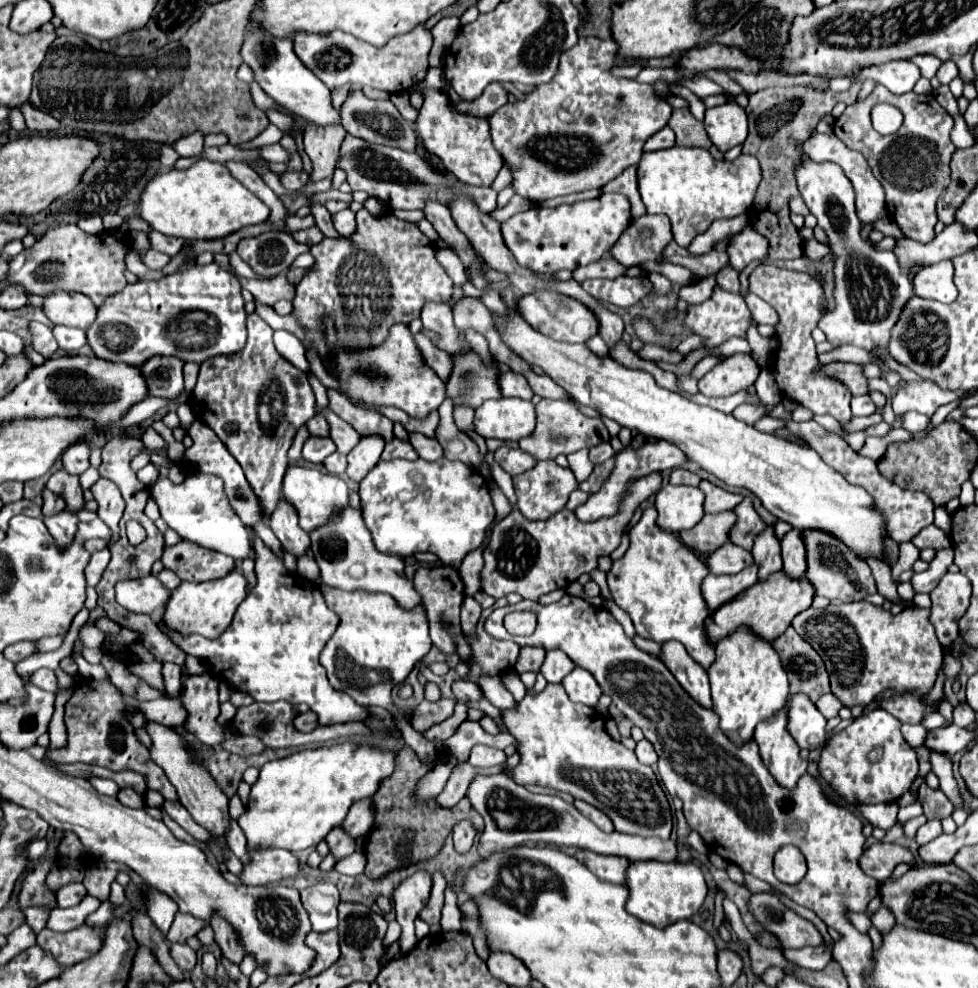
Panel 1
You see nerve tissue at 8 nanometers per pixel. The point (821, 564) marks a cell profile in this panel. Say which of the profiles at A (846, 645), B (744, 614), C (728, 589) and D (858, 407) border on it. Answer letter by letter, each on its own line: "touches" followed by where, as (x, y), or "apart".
A: touches (847, 602)
B: touches (810, 583)
C: apart
D: apart

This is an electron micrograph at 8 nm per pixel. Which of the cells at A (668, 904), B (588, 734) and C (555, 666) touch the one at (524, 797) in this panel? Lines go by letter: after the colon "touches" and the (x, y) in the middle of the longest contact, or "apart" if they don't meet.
A: touches (655, 859)
B: touches (641, 836)
C: apart

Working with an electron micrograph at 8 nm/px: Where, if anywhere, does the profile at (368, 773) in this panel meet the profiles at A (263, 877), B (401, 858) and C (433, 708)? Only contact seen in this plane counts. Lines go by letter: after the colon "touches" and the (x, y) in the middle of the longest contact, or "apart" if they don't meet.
A: touches (272, 848)
B: touches (386, 776)
C: apart

